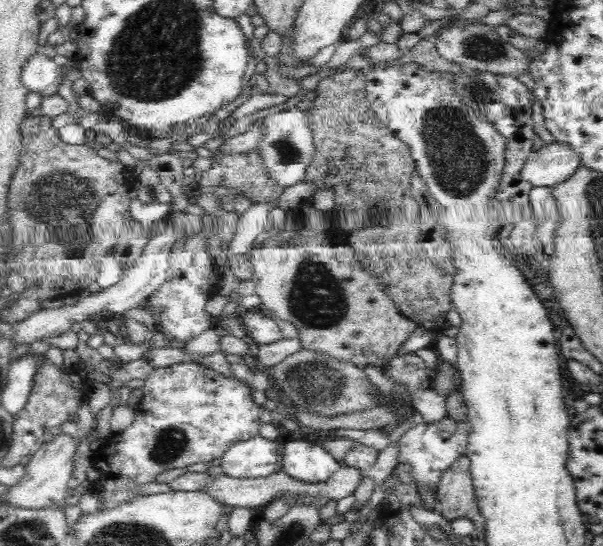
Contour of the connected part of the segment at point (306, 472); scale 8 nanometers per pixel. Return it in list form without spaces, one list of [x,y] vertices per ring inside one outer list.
[[[311,436],[294,437],[289,442],[281,442],[282,467],[287,475],[305,483],[322,483],[339,470],[343,463],[337,461],[322,442]]]

